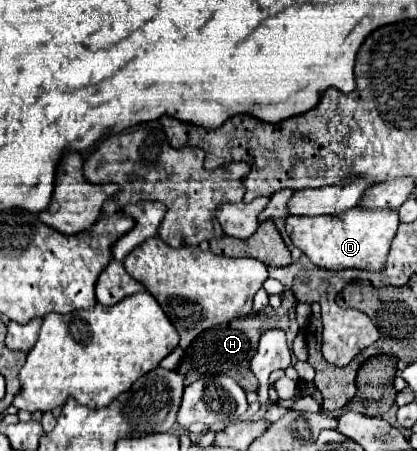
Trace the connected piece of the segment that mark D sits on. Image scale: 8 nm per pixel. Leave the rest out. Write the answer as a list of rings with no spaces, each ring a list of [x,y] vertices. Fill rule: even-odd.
[[[349,208],[337,216],[289,216],[285,220],[287,234],[291,242],[319,268],[325,270],[345,270],[359,268],[379,272],[387,262],[391,240],[395,238],[399,226],[399,216],[393,210],[365,210]]]

